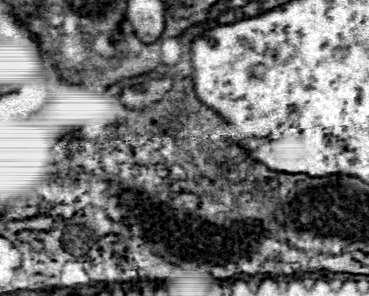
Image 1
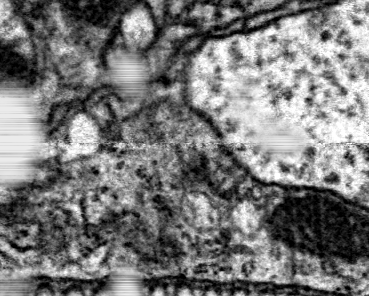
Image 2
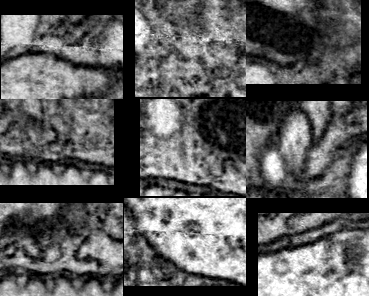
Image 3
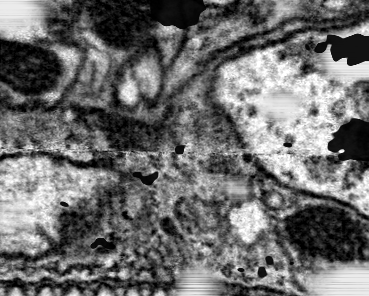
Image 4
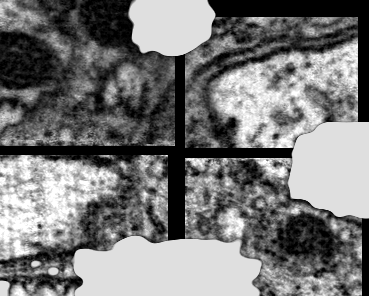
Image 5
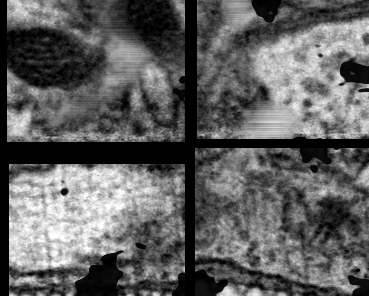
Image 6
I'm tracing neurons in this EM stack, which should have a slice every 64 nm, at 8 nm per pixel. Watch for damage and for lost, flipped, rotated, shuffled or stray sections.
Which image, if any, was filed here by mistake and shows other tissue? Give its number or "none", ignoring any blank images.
none

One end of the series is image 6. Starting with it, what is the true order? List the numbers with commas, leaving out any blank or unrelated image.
6, 5, 4, 3, 2, 1

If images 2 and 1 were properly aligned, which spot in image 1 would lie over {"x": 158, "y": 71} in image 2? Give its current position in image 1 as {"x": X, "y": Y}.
{"x": 173, "y": 65}

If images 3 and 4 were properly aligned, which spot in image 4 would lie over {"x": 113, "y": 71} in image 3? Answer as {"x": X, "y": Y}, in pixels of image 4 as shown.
{"x": 87, "y": 172}

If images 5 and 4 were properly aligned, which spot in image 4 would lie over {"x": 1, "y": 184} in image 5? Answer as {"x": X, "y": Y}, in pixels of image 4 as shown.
{"x": 29, "y": 185}

